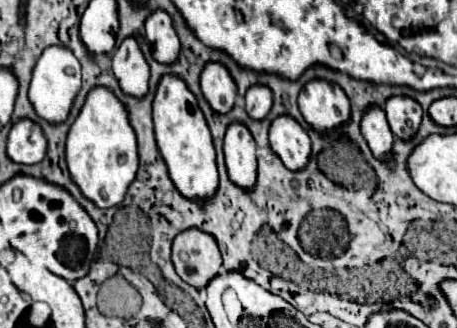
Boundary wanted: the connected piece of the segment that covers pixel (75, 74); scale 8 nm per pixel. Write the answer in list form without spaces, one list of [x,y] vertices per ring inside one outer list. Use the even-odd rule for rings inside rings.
[[[66,46],[44,48],[42,56],[38,58],[38,62],[34,66],[32,82],[30,82],[30,90],[28,90],[28,96],[30,96],[30,102],[36,110],[36,114],[52,124],[64,122],[64,118],[68,118],[68,112],[72,108],[72,102],[74,102],[78,90],[80,90],[80,62],[74,56],[74,52]]]

